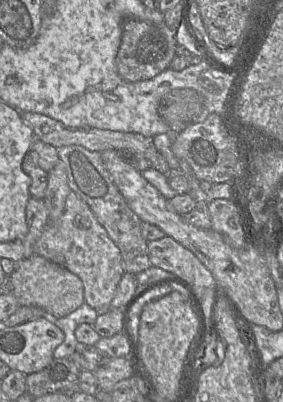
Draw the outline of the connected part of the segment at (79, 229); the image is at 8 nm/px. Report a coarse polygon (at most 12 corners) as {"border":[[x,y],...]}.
{"border":[[71,191],[34,255],[78,276],[84,303],[110,309],[121,252]]}

